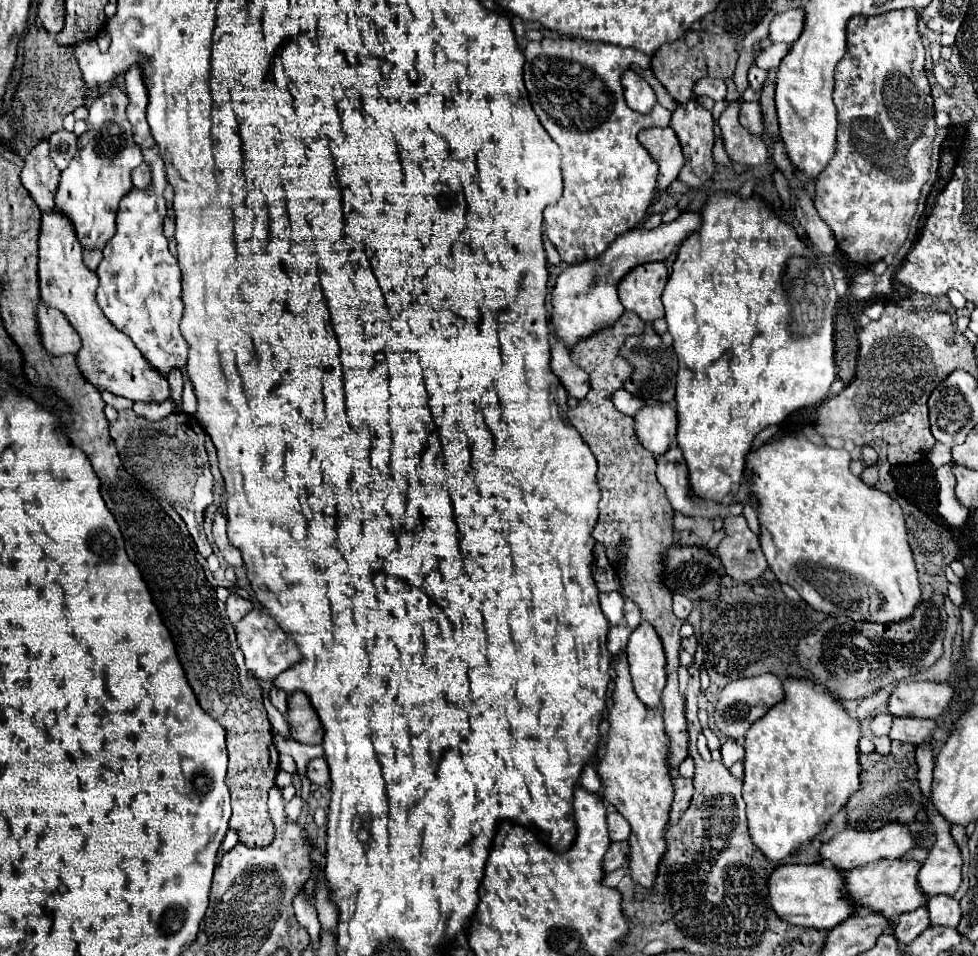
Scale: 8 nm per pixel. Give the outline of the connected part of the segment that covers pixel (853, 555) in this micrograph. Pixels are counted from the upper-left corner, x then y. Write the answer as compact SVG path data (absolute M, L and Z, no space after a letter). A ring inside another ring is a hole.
M803 433L785 435L781 439L773 439L769 443L763 443L755 451L751 449L747 453L747 459L745 459L743 477L749 479L749 483L751 483L749 495L753 495L757 499L761 549L765 553L769 569L777 575L779 583L791 585L817 611L823 611L827 615L847 615L847 617L851 617L855 621L871 621L871 623L895 623L895 621L909 619L915 605L919 603L921 589L919 589L919 579L917 579L913 553L911 553L911 547L907 543L907 527L905 527L903 511L901 511L899 503L895 499L891 499L887 493L865 485L859 477L855 477L851 473L851 469L849 469L849 463L851 463L851 455L845 449L831 449L827 445L815 445Z

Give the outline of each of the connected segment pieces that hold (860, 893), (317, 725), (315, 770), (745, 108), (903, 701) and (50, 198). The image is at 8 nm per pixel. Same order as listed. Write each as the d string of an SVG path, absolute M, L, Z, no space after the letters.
M893 859L893 861L869 863L861 869L849 871L849 875L845 873L845 891L847 891L847 899L853 905L853 915L859 915L861 909L871 909L873 913L881 913L887 919L891 919L897 917L899 913L907 913L921 907L927 899L921 895L917 887L919 869L921 863L917 861Z
M295 691L289 695L289 713L287 723L291 729L291 737L299 743L321 745L323 741L323 725L303 691Z
M317 757L307 767L307 777L315 785L329 785L329 767L323 757Z
M757 101L743 103L739 111L739 123L749 129L755 135L763 133L763 115L761 115L761 105Z
M901 681L893 689L887 707L889 707L889 715L893 717L935 719L941 713L945 713L953 695L955 691L947 683Z
M41 139L25 157L25 167L21 171L21 183L31 193L41 211L55 205L55 191L59 169L49 155L49 141Z

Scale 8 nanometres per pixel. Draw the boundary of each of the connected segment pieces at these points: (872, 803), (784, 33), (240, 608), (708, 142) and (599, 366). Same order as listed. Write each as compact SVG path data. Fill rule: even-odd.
M893 741L891 743L891 753L879 755L879 753L871 753L871 755L861 755L859 757L859 765L861 765L861 787L859 791L855 791L851 795L851 799L845 805L847 811L847 821L851 829L865 829L865 831L873 831L883 827L885 823L897 821L897 823L913 823L915 815L919 811L919 803L921 799L921 789L917 783L917 765L915 765L915 745L911 743L901 743L901 741Z
M791 9L785 13L777 13L769 25L771 43L795 43L803 31L803 9Z
M231 593L229 599L227 599L227 615L229 615L229 621L231 623L237 623L241 621L249 611L253 611L255 605L249 601L249 599L243 599L239 597L237 593Z
M691 99L689 103L679 103L673 111L673 119L671 119L671 127L675 129L679 143L683 147L683 155L685 155L685 165L679 173L679 181L683 181L687 187L695 189L701 187L705 181L711 179L713 175L713 157L711 157L711 149L713 149L713 117L711 111L707 111L705 107L701 107L695 99Z
M625 311L621 315L621 319L609 327L603 329L595 335L591 335L589 339L577 343L571 351L571 359L577 367L581 367L587 375L589 375L589 385L591 391L577 403L577 407L567 411L567 419L569 423L581 433L583 441L589 445L589 449L593 451L595 459L597 459L597 481L599 481L599 489L601 489L601 501L599 501L599 519L597 525L593 529L593 539L601 545L605 545L605 551L609 555L609 563L613 563L613 567L617 567L617 577L621 579L621 597L631 599L639 605L641 609L641 619L645 619L647 623L651 623L655 627L655 631L659 633L663 647L665 647L665 655L667 655L667 685L663 689L663 717L665 717L665 733L669 735L669 769L677 769L681 765L683 759L687 759L689 751L687 751L687 725L685 725L685 711L683 711L683 697L679 693L679 681L677 681L677 669L679 669L679 627L683 625L683 621L679 621L673 611L671 611L671 593L667 587L661 587L661 555L665 555L665 551L669 551L669 547L673 545L673 507L669 505L665 491L661 487L661 483L655 477L655 457L645 451L645 447L641 447L641 443L635 437L635 429L633 429L633 417L627 417L623 413L619 413L613 403L611 403L611 393L623 387L623 381L629 377L631 373L631 365L619 357L619 349L625 341L627 335L641 335L645 331L645 323L641 321L641 317L637 317L631 311Z

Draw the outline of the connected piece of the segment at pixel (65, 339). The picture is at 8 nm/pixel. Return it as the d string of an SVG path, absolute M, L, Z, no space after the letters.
M39 303L37 319L39 319L41 337L43 337L43 347L51 355L77 353L81 349L81 337L71 327L71 323L67 323L61 311L47 307L47 303Z

